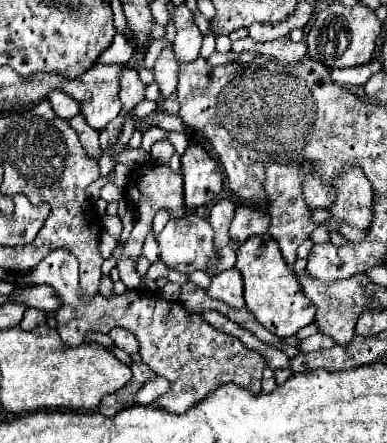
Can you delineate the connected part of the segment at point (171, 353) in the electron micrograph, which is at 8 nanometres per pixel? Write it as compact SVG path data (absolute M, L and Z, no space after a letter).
M52 250L36 268L16 276L18 286L46 282L56 290L58 298L62 300L62 306L56 310L56 330L64 344L82 344L90 330L104 334L116 326L130 330L140 342L142 362L148 364L156 374L168 378L172 384L172 392L162 396L158 406L176 414L184 414L188 408L208 398L218 386L228 382L234 382L252 394L262 392L260 382L266 360L258 352L248 350L238 338L212 328L198 314L188 314L180 302L164 300L160 294L126 290L126 294L112 294L110 298L98 294L92 300L80 300L76 268L78 258L72 252Z

